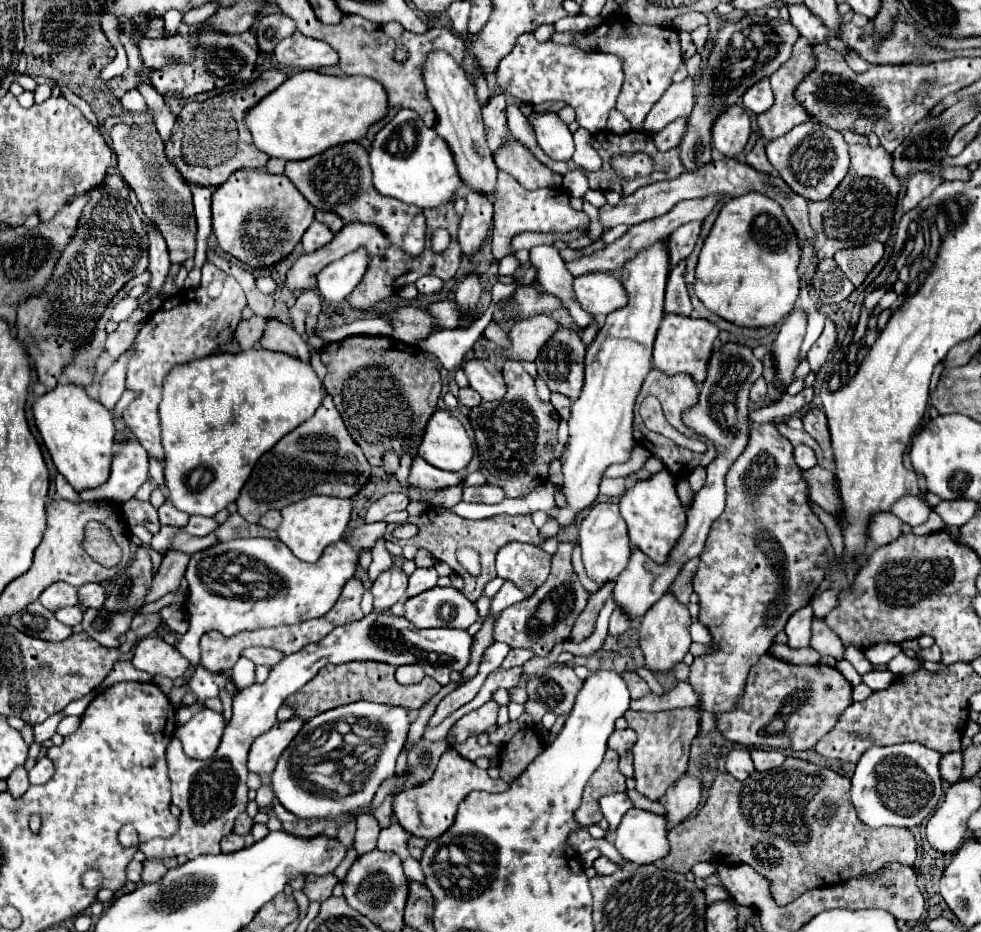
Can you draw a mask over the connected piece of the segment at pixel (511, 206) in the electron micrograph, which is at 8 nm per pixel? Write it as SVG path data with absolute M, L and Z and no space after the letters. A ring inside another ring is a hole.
M498 173L498 191L494 203L494 233L492 233L492 255L500 261L506 255L512 255L512 237L516 233L534 231L534 233L570 233L574 229L588 229L590 219L584 211L574 211L570 207L568 195L562 189L538 189L526 191L520 183L514 181L508 173Z

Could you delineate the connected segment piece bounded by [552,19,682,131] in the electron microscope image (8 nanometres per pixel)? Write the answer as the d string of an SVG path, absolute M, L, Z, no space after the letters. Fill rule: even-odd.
M610 19L602 23L598 29L590 33L554 33L552 41L556 43L572 43L584 51L604 51L614 53L624 61L624 85L616 101L616 109L632 123L634 131L642 131L642 123L652 109L652 105L664 95L664 91L672 85L672 75L682 63L680 57L680 41L674 29L664 29L658 25L634 25L628 19L620 19L624 33L614 33L614 23L618 19Z

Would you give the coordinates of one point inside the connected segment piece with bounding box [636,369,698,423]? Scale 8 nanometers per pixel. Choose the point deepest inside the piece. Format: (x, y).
(676, 394)

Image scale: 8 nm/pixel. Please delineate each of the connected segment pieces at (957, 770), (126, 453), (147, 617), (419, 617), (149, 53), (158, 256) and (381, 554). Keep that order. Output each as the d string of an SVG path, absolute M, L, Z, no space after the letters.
M962 749L956 753L944 755L944 759L940 763L940 773L946 783L954 783L962 777Z
M116 419L116 433L120 435L120 449L112 461L112 475L102 487L80 492L84 501L110 499L118 505L134 497L138 487L148 479L148 455L140 445L136 435L124 425L122 419Z
M138 613L132 619L132 631L138 635L138 639L154 633L160 625L162 625L160 613Z
M434 587L406 601L406 615L418 629L452 627L468 629L480 619L478 609L454 587Z
M166 37L166 39L142 39L136 43L144 67L160 69L170 61L190 61L194 45L190 37Z
M144 223L146 231L148 231L148 237L150 237L150 247L148 247L148 253L150 253L150 265L148 265L148 273L152 275L150 279L150 289L146 295L142 295L138 299L139 304L142 301L149 301L149 299L156 295L158 289L164 285L168 273L170 273L170 257L168 257L168 249L166 249L166 241L162 239L162 235L150 227L148 223Z
M380 539L380 541L376 541L376 547L374 547L374 551L372 551L372 565L370 565L370 569L368 569L368 577L370 577L370 583L374 583L376 581L376 577L380 575L380 573L384 573L384 569L390 569L392 567L392 557L390 557L390 553L384 549L384 539Z

